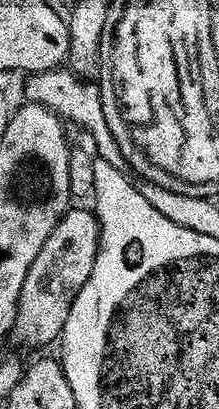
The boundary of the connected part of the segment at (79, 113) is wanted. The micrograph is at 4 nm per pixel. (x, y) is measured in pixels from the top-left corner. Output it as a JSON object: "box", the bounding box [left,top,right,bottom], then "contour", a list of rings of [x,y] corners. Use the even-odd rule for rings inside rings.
{"box":[25,67,126,169],"contour":[[[65,67],[57,68],[51,72],[35,72],[29,77],[26,84],[25,99],[31,104],[39,104],[56,115],[61,116],[63,121],[71,125],[79,124],[84,131],[90,135],[94,143],[97,159],[108,162],[108,166],[116,166],[120,169],[126,168],[124,154],[120,154],[120,146],[116,138],[112,138],[112,130],[108,130],[108,121],[104,118],[104,105],[100,98],[100,90],[97,83],[82,80]]]}

